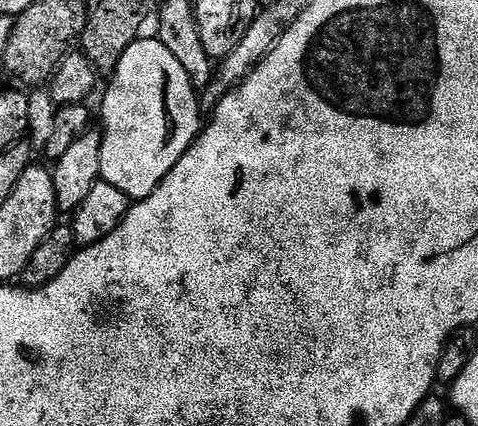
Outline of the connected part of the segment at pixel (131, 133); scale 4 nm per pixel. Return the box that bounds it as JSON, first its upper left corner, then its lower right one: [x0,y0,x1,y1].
[101,37,204,201]

